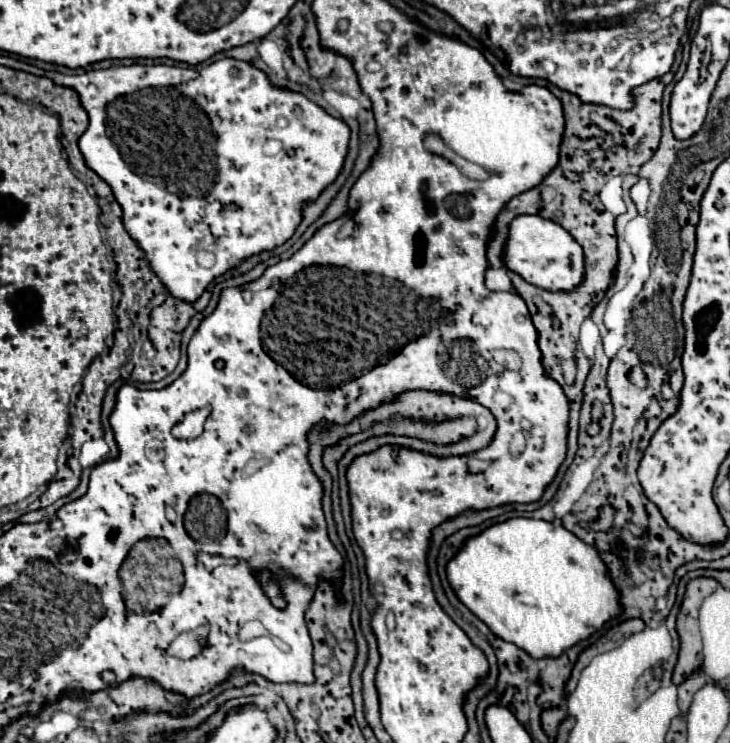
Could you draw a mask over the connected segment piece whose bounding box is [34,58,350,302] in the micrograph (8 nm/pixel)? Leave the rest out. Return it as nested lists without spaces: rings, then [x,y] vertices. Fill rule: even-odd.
[[[222,58],[218,62],[212,62],[206,68],[194,70],[194,68],[178,68],[178,66],[166,66],[166,64],[152,64],[152,66],[142,66],[142,64],[132,64],[132,66],[112,66],[106,70],[88,70],[84,74],[60,74],[60,72],[44,72],[44,70],[34,70],[38,76],[48,76],[60,86],[74,88],[80,94],[82,106],[90,116],[90,126],[82,134],[78,146],[84,154],[84,160],[88,168],[92,168],[114,192],[116,200],[120,202],[124,210],[124,226],[128,234],[138,242],[140,250],[146,254],[150,270],[160,278],[164,288],[178,300],[184,302],[196,302],[202,292],[208,288],[208,284],[222,276],[224,272],[236,268],[242,264],[246,258],[274,250],[276,246],[282,246],[286,240],[292,238],[296,232],[298,224],[302,222],[302,208],[304,204],[314,202],[326,186],[330,186],[346,160],[348,154],[348,142],[350,142],[350,128],[344,120],[328,116],[324,108],[308,100],[300,92],[292,92],[288,88],[278,88],[274,86],[268,76],[254,68],[250,62],[236,60],[236,58]],[[268,140],[280,140],[282,150],[276,156],[266,156],[264,154],[264,144]]]

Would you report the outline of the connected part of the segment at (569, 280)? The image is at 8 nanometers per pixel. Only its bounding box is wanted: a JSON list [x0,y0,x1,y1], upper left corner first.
[506,216,584,292]

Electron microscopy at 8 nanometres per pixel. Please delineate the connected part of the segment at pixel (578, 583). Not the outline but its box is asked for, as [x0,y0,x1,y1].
[446,518,622,658]

